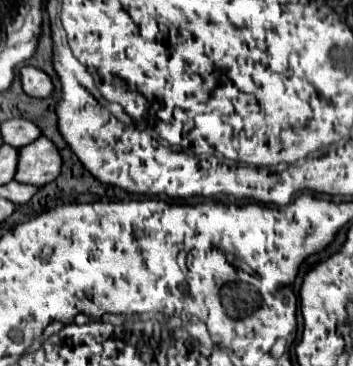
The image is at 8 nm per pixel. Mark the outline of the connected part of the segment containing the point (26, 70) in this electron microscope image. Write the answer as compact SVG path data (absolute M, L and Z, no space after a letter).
M24 66L20 70L20 78L22 78L24 92L32 98L48 98L54 92L54 84L52 84L50 76L38 68Z

